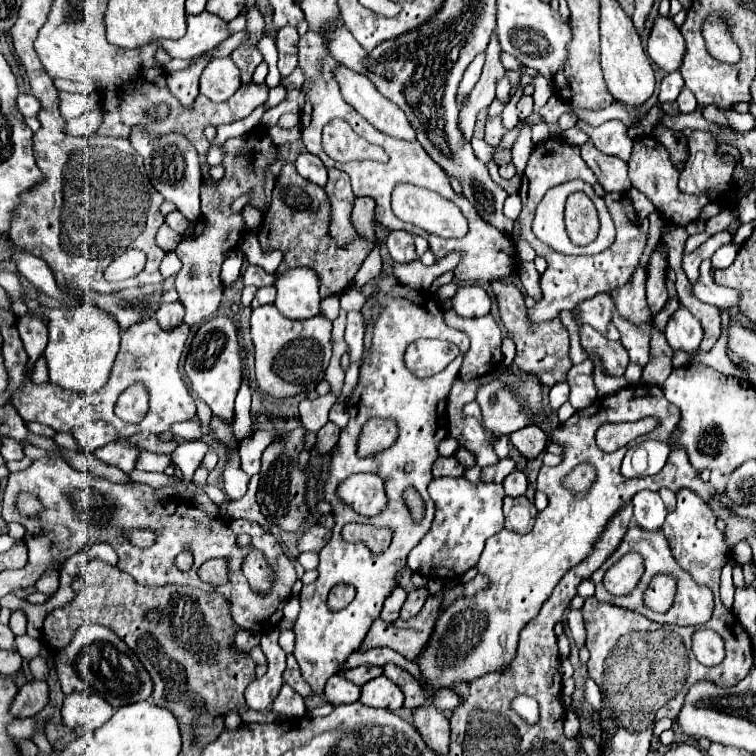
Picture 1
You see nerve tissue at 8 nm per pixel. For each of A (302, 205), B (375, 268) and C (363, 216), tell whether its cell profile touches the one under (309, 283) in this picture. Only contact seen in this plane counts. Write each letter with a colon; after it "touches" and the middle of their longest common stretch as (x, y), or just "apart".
A: touches (313, 271)
B: apart
C: apart

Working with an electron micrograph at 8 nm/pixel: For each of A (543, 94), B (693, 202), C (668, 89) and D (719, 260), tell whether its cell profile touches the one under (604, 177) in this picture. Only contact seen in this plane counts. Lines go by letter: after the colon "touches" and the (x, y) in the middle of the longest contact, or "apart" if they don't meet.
A: apart
B: touches (628, 175)
C: apart
D: apart

